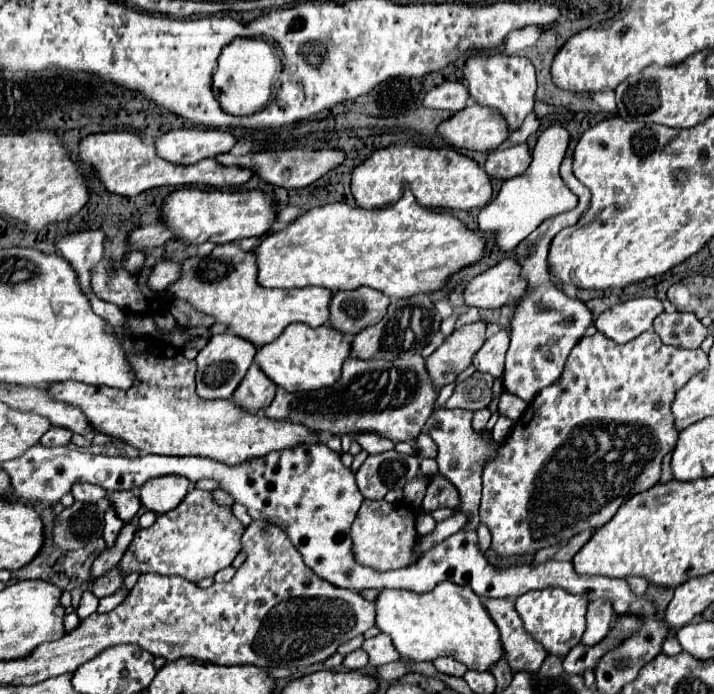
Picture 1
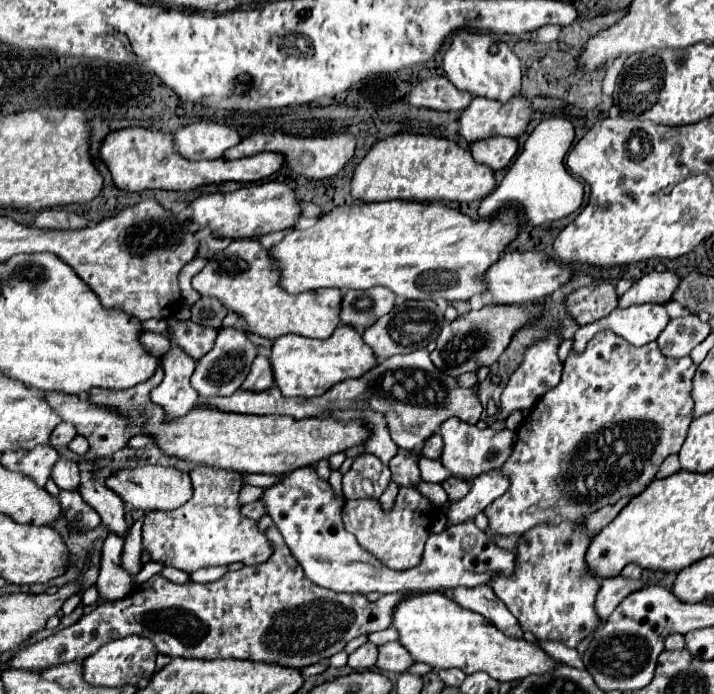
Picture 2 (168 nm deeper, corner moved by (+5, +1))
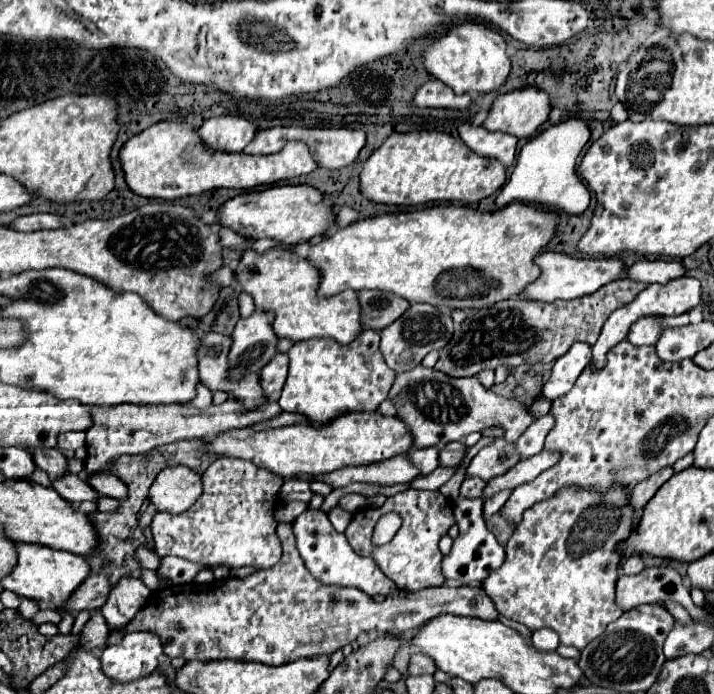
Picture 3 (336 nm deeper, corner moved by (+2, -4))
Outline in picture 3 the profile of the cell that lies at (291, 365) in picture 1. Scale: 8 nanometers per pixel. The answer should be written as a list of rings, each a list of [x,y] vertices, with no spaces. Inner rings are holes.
[[[363,329],[351,343],[339,345],[331,339],[307,339],[295,343],[289,351],[289,375],[283,385],[283,393],[279,405],[283,411],[305,413],[311,421],[327,423],[345,411],[375,411],[387,397],[387,389],[395,379],[395,371],[387,367],[383,355],[379,353],[379,333],[371,329]]]

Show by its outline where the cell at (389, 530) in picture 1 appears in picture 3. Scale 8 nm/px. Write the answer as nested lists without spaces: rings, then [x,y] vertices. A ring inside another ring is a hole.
[[[405,491],[397,493],[393,497],[387,497],[385,505],[379,509],[367,507],[353,515],[345,537],[349,539],[351,547],[363,555],[371,557],[383,573],[395,581],[397,587],[405,591],[419,591],[423,587],[439,587],[443,585],[441,575],[441,551],[439,551],[439,539],[447,533],[447,529],[455,523],[453,519],[453,505],[447,497],[443,497],[439,491]],[[385,513],[397,513],[403,521],[401,529],[395,533],[395,537],[385,545],[373,545],[373,529],[381,515]]]

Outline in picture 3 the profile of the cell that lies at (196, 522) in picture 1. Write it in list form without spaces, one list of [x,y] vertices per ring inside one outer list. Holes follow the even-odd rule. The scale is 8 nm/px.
[[[221,457],[207,467],[201,481],[203,493],[189,511],[179,515],[157,513],[153,517],[151,533],[155,539],[155,553],[159,557],[175,555],[209,567],[273,567],[281,559],[273,511],[283,479],[267,469],[259,469],[251,461]]]

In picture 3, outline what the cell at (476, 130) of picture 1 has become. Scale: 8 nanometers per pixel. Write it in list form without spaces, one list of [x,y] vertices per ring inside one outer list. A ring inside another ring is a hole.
[[[521,89],[499,95],[483,123],[487,131],[503,131],[515,137],[533,137],[547,121],[551,103],[539,89]]]

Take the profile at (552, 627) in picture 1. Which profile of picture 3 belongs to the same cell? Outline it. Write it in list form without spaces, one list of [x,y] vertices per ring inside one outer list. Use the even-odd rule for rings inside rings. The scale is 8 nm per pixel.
[[[563,489],[559,497],[541,501],[523,513],[523,521],[515,525],[515,533],[505,547],[505,565],[483,581],[485,593],[493,599],[503,617],[519,621],[531,631],[543,627],[553,629],[563,645],[583,649],[623,613],[623,609],[615,605],[615,581],[619,577],[619,555],[615,553],[615,545],[629,535],[633,525],[631,517],[633,509],[627,501],[627,489],[611,489],[607,497],[597,497],[597,493],[587,493],[585,489]]]

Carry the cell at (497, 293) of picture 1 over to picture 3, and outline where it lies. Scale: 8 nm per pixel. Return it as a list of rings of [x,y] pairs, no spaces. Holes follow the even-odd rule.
[[[553,251],[539,253],[535,257],[535,265],[541,269],[541,275],[537,281],[525,285],[521,297],[543,303],[553,303],[555,299],[575,299],[587,293],[595,293],[601,285],[607,285],[625,273],[623,263],[619,259],[575,259]]]

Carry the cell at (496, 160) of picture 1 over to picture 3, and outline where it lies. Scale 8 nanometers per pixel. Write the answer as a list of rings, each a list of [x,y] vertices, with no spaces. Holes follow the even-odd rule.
[[[469,123],[459,125],[461,141],[477,155],[497,159],[505,167],[511,167],[515,161],[517,137],[507,133],[491,133],[483,127],[473,127]]]

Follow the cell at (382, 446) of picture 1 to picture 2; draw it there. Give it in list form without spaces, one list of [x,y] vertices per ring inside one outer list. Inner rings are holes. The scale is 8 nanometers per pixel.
[[[330,410],[330,416],[338,418],[338,420],[364,420],[364,422],[370,422],[370,426],[374,428],[374,436],[364,444],[366,452],[378,456],[384,464],[388,464],[396,456],[398,446],[390,438],[388,422],[386,422],[384,414],[374,412],[374,410]]]

